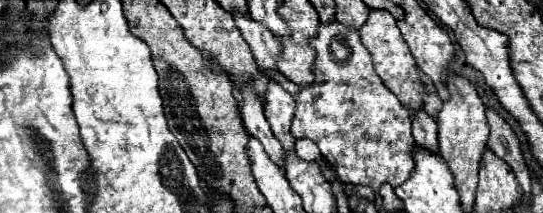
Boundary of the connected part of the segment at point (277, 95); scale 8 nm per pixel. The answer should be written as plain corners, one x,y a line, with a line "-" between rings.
274,79
268,81
266,95
264,95
264,115
272,127
272,133
282,143
284,151
294,147
294,137
290,135
290,121
294,117
294,99
282,85

